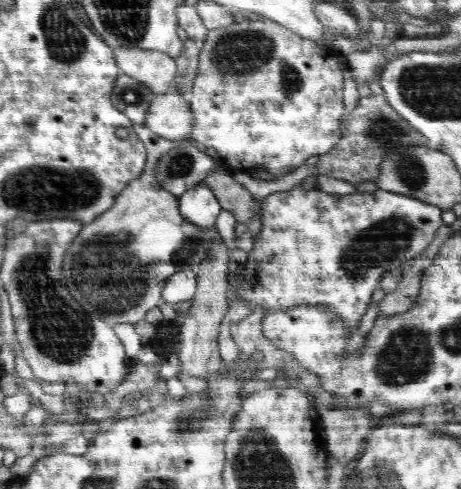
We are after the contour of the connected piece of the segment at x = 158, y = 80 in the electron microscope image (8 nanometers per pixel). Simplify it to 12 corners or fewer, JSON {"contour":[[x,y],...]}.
{"contour":[[156,50],[113,51],[122,74],[156,95],[172,90],[175,59]]}

